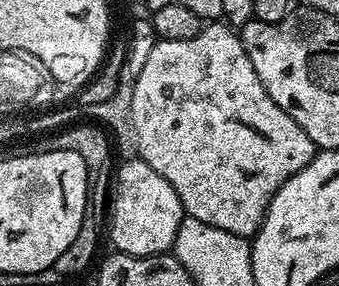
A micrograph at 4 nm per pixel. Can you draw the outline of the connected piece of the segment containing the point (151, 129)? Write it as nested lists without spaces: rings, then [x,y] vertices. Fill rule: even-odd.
[[[223,22],[208,23],[195,37],[186,38],[184,41],[156,39],[153,51],[149,53],[149,59],[145,61],[141,74],[137,74],[137,82],[133,86],[131,127],[133,137],[135,136],[135,144],[139,147],[138,159],[153,166],[153,170],[157,170],[157,174],[161,174],[161,178],[165,178],[165,182],[169,182],[169,186],[177,190],[177,198],[181,198],[181,206],[186,215],[201,218],[201,222],[209,222],[209,226],[217,226],[217,230],[229,230],[229,234],[248,238],[254,237],[256,230],[261,226],[267,213],[267,207],[275,196],[275,191],[290,176],[297,174],[297,170],[304,168],[315,157],[317,151],[316,145],[310,140],[309,135],[305,134],[305,130],[289,114],[281,110],[277,103],[273,102],[273,98],[266,93],[264,86],[255,78],[253,63],[250,62],[245,46],[239,40],[238,31]],[[235,74],[246,74],[248,77],[243,82],[231,82]]]

